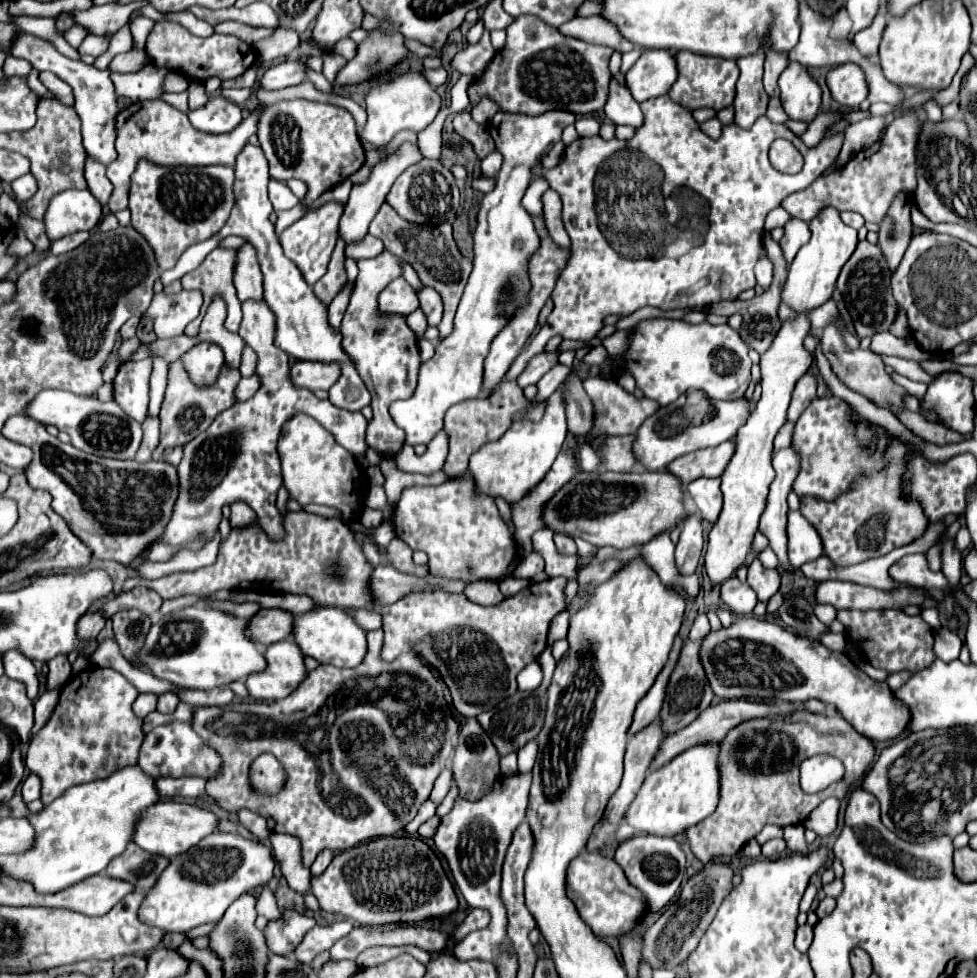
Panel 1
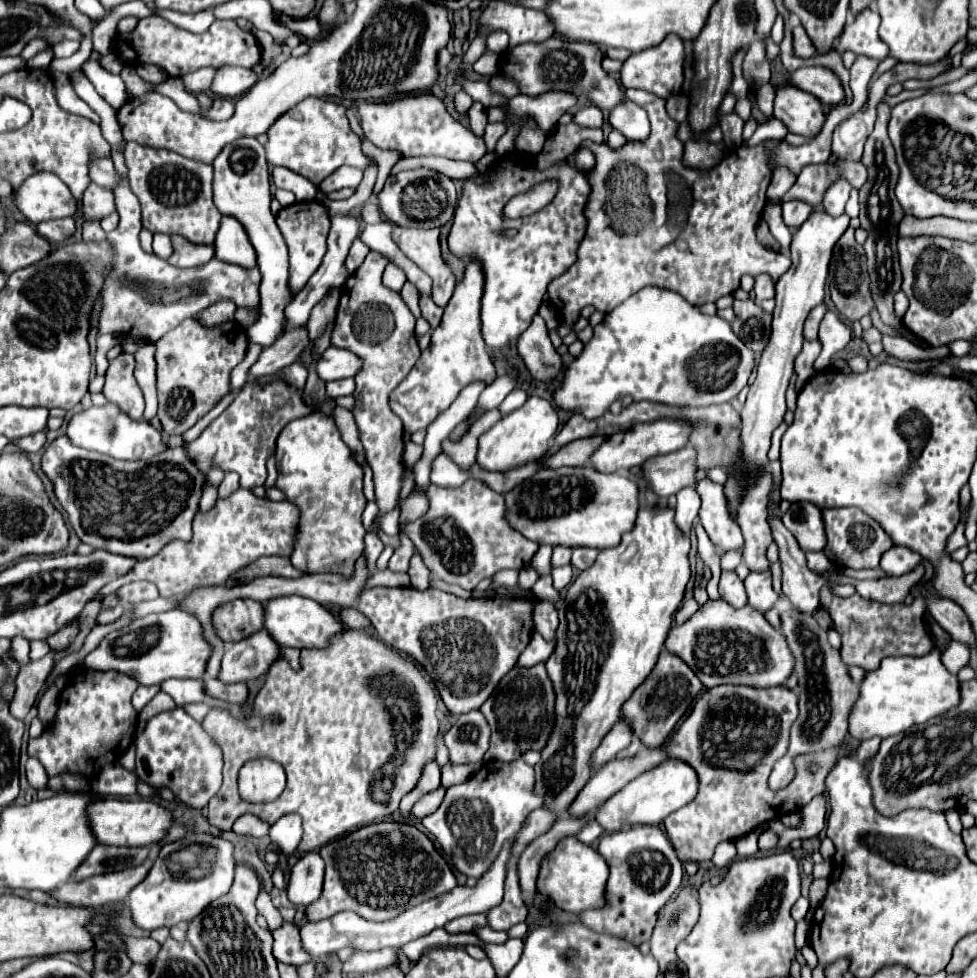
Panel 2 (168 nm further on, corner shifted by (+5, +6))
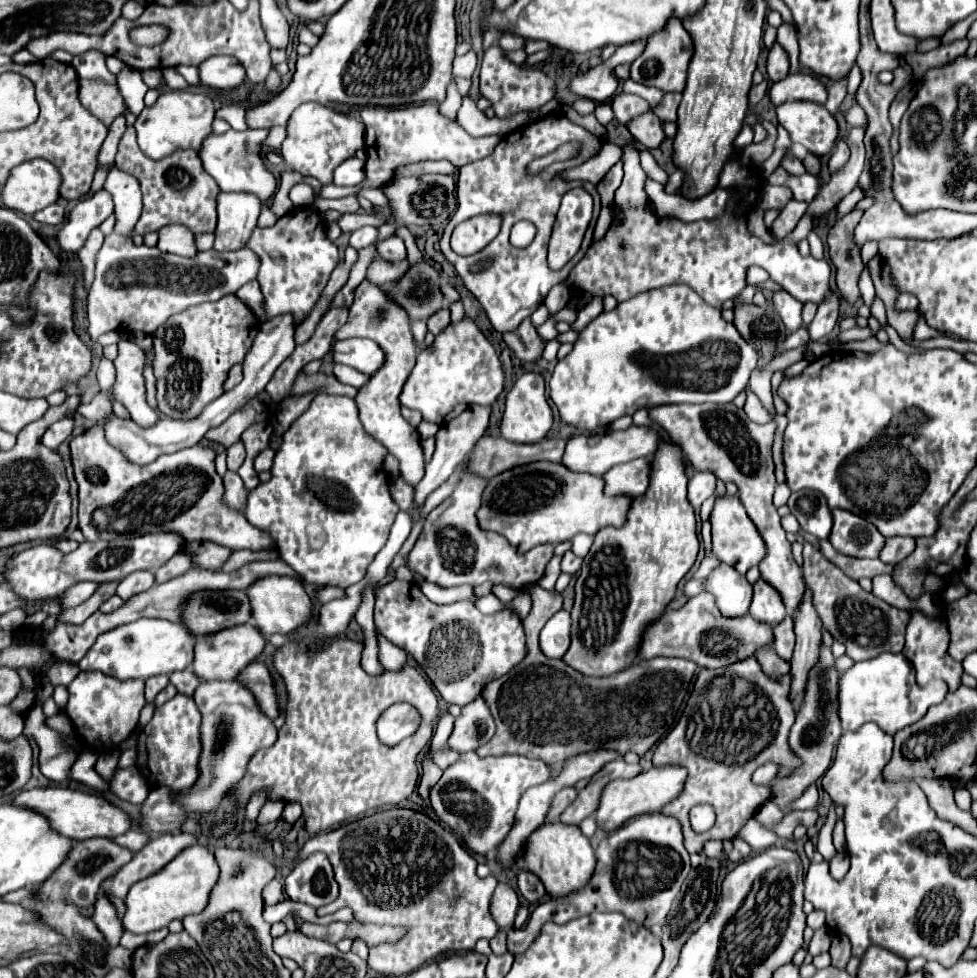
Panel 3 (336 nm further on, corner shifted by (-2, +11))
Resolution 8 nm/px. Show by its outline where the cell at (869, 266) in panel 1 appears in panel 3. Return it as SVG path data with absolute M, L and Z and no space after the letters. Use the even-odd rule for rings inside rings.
M860 208L848 212L840 222L834 224L834 228L828 234L828 254L830 254L832 264L838 270L836 274L838 292L848 302L856 302L860 296L858 276L862 272L862 258L860 258L860 250L854 248L852 234L862 214L864 210Z

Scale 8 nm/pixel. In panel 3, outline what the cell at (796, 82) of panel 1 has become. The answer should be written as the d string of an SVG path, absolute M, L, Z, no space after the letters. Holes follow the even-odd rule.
M786 102L776 108L778 122L788 130L792 142L800 142L810 154L830 154L838 138L836 118L820 104Z

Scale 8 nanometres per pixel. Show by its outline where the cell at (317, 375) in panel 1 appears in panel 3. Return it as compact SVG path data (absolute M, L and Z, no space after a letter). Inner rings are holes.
M370 338L338 340L334 344L334 362L356 368L362 374L372 376L384 364L384 350Z

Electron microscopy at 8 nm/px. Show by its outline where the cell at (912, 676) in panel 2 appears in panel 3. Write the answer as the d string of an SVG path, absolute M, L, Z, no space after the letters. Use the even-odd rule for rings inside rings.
M884 652L872 660L856 662L838 680L838 716L844 732L854 732L866 722L878 724L886 734L894 736L908 724L918 722L932 704L940 704L948 694L946 684L934 678L924 688L916 684L914 666L902 652Z

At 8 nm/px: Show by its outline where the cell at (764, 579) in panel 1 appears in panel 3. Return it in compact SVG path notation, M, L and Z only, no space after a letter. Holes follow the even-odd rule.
M762 578L754 584L754 598L750 604L750 616L756 622L776 626L786 618L786 608L774 588L766 584Z

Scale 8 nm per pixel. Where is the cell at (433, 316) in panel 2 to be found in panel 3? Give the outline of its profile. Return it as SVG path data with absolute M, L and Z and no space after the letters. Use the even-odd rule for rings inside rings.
M442 308L442 312L436 312L434 316L428 318L428 330L434 336L438 336L448 324L450 324L450 310L448 308Z

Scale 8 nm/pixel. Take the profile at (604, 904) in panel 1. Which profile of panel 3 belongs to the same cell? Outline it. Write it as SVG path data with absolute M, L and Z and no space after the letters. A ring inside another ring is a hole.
M562 822L540 824L540 828L526 838L520 854L516 856L516 866L536 874L550 896L566 896L566 892L582 888L582 884L586 884L586 880L590 880L594 874L594 864L596 856L590 840L580 832L578 826L566 826Z

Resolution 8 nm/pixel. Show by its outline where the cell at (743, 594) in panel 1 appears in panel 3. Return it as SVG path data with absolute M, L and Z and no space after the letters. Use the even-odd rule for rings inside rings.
M726 564L716 566L706 578L704 588L714 596L722 616L740 618L748 614L748 606L752 600L752 584L746 580L746 576L734 572L734 568Z

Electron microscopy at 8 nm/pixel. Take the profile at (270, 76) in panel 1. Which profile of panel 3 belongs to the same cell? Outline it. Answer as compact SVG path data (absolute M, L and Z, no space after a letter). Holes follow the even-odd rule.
M210 56L202 64L198 64L198 76L202 86L220 90L234 88L234 84L246 80L244 68L232 56Z

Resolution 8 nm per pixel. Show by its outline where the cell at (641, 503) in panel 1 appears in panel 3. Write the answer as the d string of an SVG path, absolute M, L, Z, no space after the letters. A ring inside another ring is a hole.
M530 462L516 468L510 468L494 478L488 480L488 486L482 494L482 504L476 512L478 524L482 530L492 530L496 534L506 536L506 540L518 550L528 552L530 548L538 544L560 544L566 540L572 540L576 534L594 534L598 528L604 526L618 526L622 520L626 520L626 508L630 508L628 496L606 496L602 492L602 478L590 476L590 474L576 474L568 468L562 468L562 464L554 462Z

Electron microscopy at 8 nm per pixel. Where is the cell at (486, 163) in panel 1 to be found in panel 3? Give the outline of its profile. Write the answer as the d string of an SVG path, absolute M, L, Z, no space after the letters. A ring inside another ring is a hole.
M494 44L484 52L484 60L482 60L482 68L480 68L480 94L486 100L490 100L498 118L508 118L520 110L542 108L546 102L550 102L554 98L556 82L540 70L532 70L532 68L528 70L528 68L516 66L514 62L510 62L504 56L504 50L498 44Z

